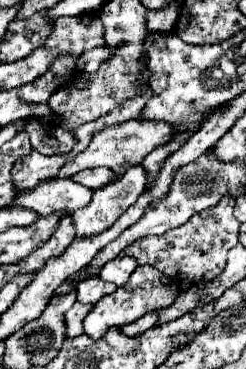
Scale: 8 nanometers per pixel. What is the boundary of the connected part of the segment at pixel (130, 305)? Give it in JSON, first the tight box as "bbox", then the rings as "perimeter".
{"bbox":[83,265,179,339],"perimeter":[[[149,265],[137,267],[125,287],[119,287],[115,293],[105,295],[103,299],[99,299],[95,303],[95,307],[85,317],[85,323],[83,323],[85,335],[89,335],[91,339],[101,339],[111,327],[125,327],[129,323],[133,323],[135,319],[143,317],[145,313],[169,307],[177,295],[179,295],[179,283],[175,285],[171,279],[167,279],[155,267],[149,267]]]}

